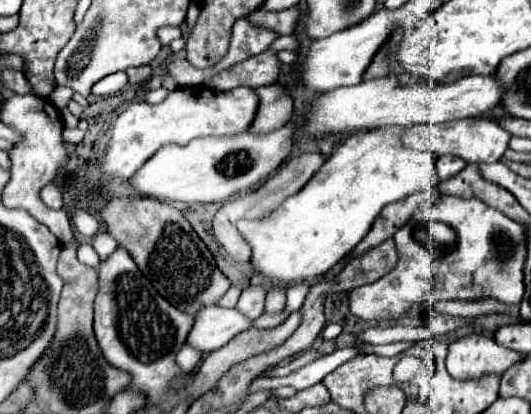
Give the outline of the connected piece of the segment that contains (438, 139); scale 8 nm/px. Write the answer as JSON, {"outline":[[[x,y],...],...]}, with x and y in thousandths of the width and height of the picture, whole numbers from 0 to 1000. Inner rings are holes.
{"outline":[[[919,283],[904,287],[866,287],[866,292],[844,292],[832,302],[780,302],[761,321],[761,350],[772,360],[791,360],[791,365],[817,365],[821,374],[840,374],[851,370],[859,379],[870,379],[878,394],[934,394],[949,365],[957,360],[960,321],[945,312],[930,287],[923,292]]]}

